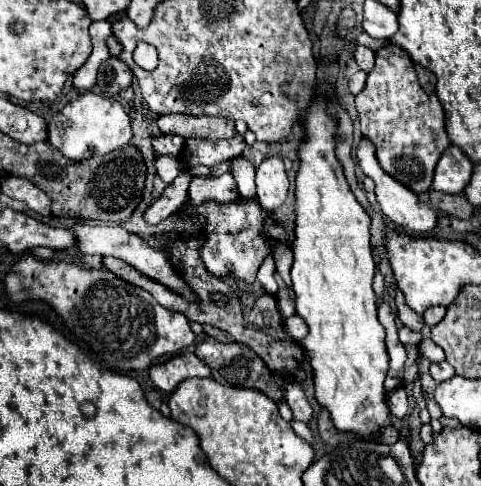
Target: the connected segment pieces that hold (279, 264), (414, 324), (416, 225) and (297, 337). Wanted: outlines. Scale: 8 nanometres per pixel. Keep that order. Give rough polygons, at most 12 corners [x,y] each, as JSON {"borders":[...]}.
{"borders":[[[272,243],[276,271],[290,287],[292,253],[284,243]],[[396,289],[395,302],[401,322],[421,331],[423,317],[406,305]],[[362,139],[360,169],[382,213],[410,235],[430,233],[436,211],[380,169]],[[298,315],[286,319],[286,331],[294,341],[308,333],[306,323]]]}

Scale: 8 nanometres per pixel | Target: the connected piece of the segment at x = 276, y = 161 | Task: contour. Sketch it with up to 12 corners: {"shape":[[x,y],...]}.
{"shape":[[280,157],[256,169],[258,203],[274,213],[286,199],[288,177]]}

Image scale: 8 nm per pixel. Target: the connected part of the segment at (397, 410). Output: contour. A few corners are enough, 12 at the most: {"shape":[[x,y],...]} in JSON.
{"shape":[[404,387],[386,395],[390,413],[404,419],[408,413],[408,391]]}

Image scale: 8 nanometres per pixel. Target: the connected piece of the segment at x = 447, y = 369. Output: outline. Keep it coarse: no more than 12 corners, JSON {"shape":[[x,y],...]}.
{"shape":[[446,361],[432,363],[430,375],[436,383],[454,377]]}

